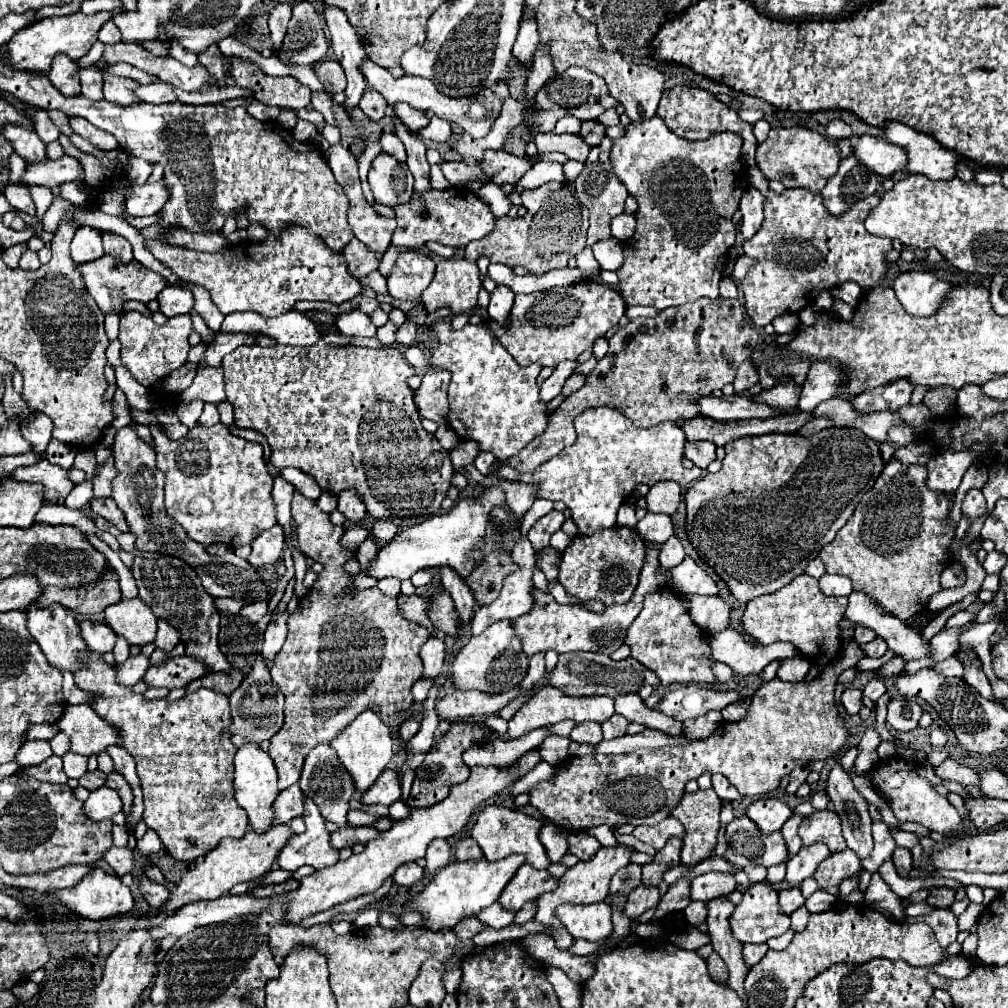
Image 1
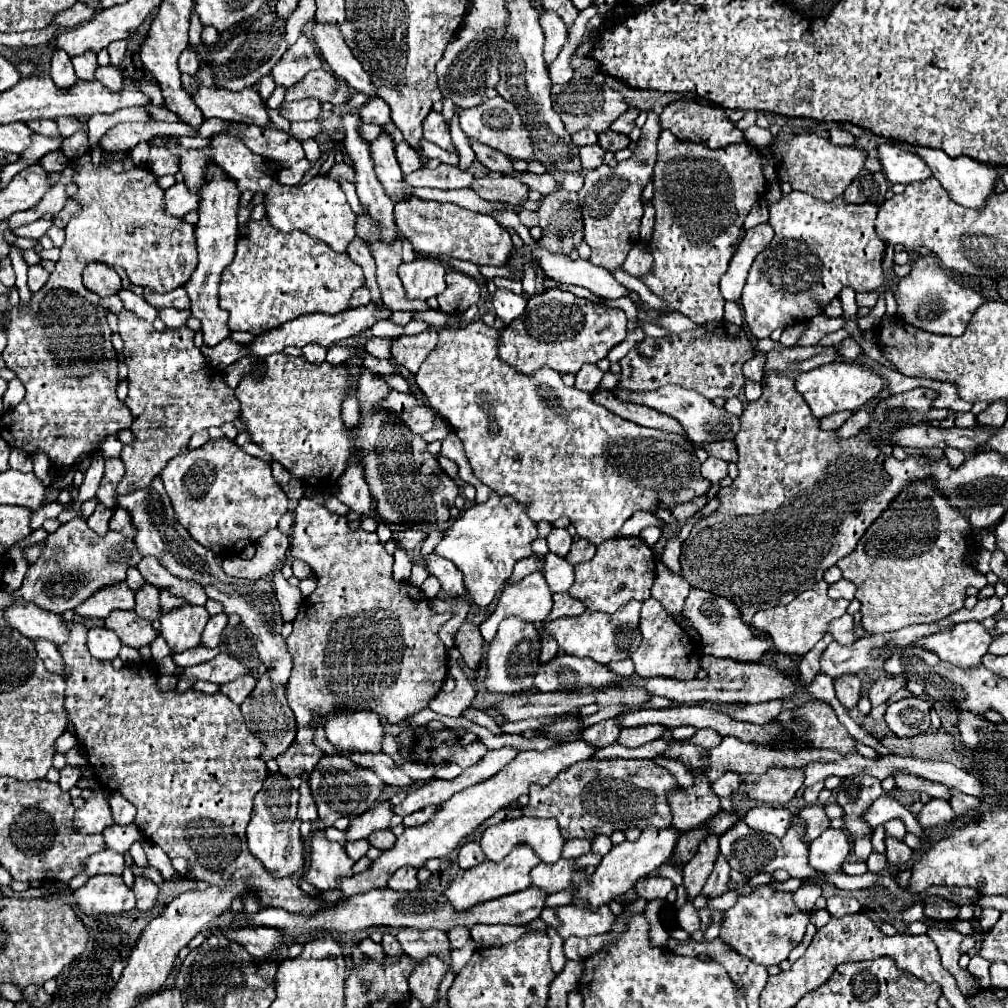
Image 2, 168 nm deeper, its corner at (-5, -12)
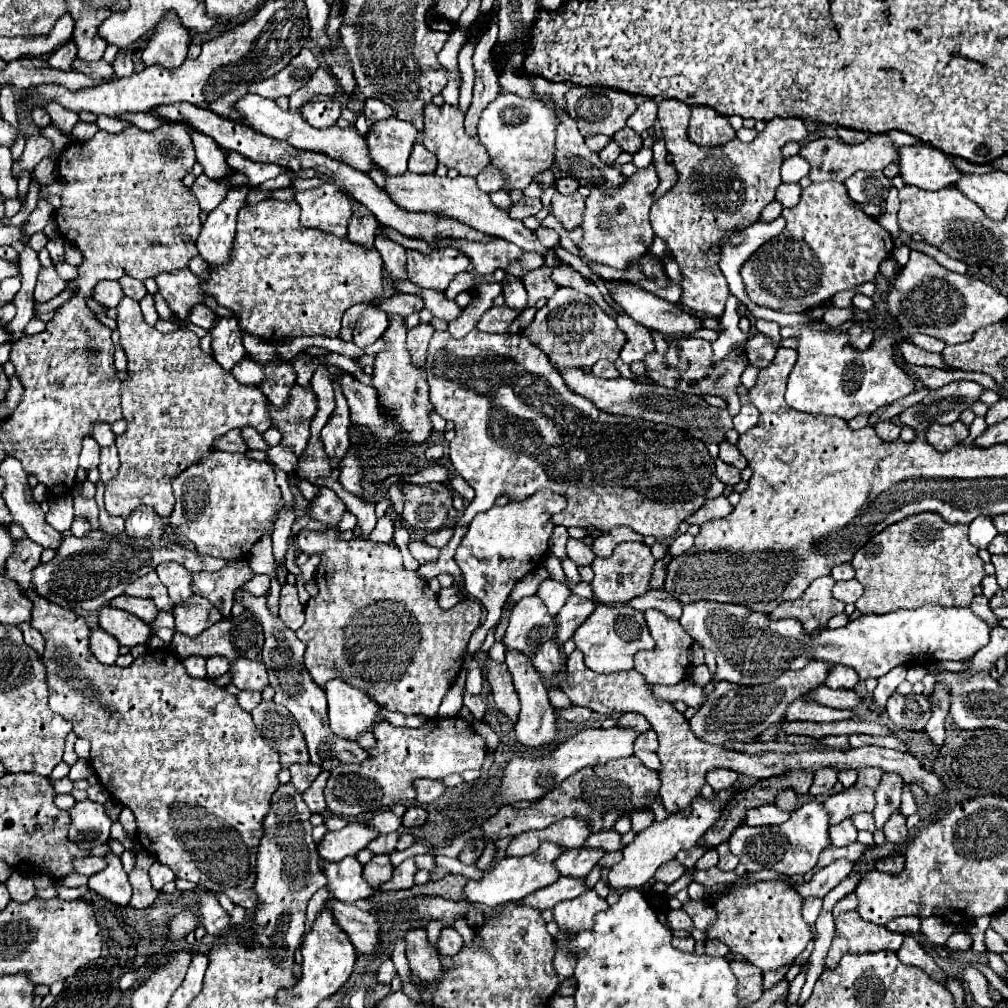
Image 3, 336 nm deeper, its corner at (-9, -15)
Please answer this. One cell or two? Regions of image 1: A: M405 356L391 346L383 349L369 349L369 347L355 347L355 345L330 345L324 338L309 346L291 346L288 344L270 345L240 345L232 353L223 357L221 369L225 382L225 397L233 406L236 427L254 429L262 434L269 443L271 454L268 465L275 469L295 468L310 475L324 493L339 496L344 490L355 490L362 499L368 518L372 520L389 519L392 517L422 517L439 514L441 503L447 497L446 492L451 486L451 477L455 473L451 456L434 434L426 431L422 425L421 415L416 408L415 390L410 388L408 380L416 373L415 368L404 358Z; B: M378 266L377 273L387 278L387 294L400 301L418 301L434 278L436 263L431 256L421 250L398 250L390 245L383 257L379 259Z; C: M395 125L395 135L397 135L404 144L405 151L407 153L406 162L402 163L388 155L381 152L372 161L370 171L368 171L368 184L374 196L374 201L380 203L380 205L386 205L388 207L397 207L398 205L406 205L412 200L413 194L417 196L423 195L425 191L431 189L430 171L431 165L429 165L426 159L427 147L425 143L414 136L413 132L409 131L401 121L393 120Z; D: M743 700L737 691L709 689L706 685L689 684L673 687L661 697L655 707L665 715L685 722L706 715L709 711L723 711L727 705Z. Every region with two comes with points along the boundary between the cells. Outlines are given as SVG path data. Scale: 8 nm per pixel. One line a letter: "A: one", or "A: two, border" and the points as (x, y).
A: one
B: two, border (399, 250), (394, 264), (387, 278)
C: two, border (406, 162), (405, 164), (414, 179), (412, 184), (414, 192)
D: one

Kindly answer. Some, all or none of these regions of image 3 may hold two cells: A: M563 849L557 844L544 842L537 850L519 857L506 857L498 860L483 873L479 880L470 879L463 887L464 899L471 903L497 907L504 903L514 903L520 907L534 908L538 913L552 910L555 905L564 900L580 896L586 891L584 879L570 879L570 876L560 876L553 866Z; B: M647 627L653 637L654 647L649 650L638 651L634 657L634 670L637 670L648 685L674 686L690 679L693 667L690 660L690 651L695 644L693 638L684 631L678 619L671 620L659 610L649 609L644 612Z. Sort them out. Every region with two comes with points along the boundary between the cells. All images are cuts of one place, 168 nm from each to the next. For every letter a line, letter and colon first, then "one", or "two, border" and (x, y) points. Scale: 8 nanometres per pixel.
A: two, border (560, 876), (550, 884), (532, 891), (514, 903)
B: one

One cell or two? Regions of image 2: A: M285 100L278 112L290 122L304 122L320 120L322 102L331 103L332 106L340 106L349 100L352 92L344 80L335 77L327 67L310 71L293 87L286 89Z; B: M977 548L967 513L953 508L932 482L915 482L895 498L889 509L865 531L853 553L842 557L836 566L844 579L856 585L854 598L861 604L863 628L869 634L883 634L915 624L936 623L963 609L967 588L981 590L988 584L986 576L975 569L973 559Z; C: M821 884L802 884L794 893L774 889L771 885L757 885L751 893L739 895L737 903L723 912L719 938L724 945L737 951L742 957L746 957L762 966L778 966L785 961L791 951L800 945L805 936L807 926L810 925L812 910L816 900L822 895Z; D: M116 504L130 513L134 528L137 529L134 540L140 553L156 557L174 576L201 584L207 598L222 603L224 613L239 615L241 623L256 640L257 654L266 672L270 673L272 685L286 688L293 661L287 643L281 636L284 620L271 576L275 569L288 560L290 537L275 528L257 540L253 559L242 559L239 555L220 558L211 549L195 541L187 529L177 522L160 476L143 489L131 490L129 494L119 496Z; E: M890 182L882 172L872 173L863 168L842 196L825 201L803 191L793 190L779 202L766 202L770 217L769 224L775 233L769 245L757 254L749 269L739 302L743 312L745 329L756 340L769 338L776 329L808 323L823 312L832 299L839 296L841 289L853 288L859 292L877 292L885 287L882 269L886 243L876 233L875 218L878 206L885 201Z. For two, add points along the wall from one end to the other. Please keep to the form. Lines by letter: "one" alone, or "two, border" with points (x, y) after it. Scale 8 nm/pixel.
A: two, border (322, 101), (314, 97), (308, 97), (284, 102)
B: one
C: two, border (793, 893), (793, 902), (798, 907), (811, 910)
D: two, border (222, 558), (220, 567), (230, 576), (252, 579), (267, 577), (270, 579)
E: two, border (841, 196), (848, 202), (870, 202), (877, 206)

